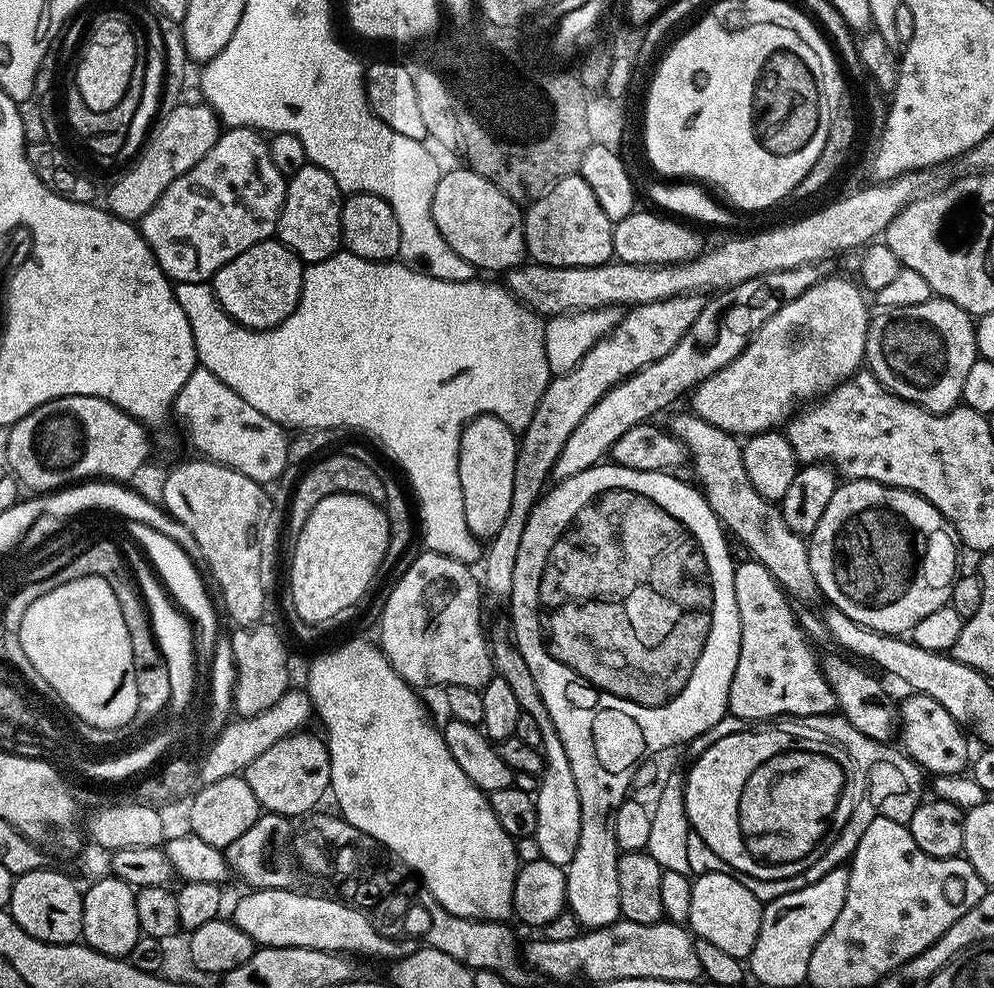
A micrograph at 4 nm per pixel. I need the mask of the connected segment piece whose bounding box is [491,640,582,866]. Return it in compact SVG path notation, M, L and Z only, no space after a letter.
M500 640L491 645L492 662L495 671L514 690L520 703L520 711L530 714L534 722L538 722L538 730L542 730L542 742L539 751L542 753L542 775L540 788L534 794L536 801L536 841L541 860L549 860L561 866L567 866L574 858L574 850L578 850L578 834L582 830L582 806L578 802L578 786L574 786L574 770L570 770L570 758L566 758L566 746L562 746L562 738L558 738L558 730L554 730L554 722L546 710L540 697L538 682L534 682L534 674L530 674L530 666L526 666L526 658L522 658L520 649L515 643Z

